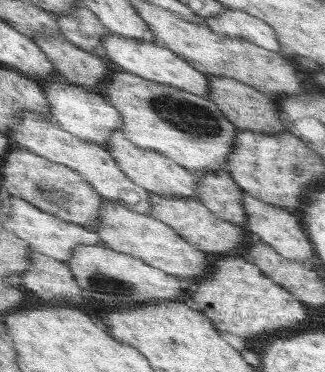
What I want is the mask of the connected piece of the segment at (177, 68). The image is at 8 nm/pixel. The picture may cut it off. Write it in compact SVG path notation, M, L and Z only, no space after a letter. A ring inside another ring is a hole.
M111 32L105 39L102 39L102 49L108 61L116 63L119 67L123 67L125 71L154 82L178 87L195 95L208 97L210 87L207 74L197 71L184 59L181 59L176 53L173 53L163 45L137 39L129 39L129 37L121 37L121 35Z

